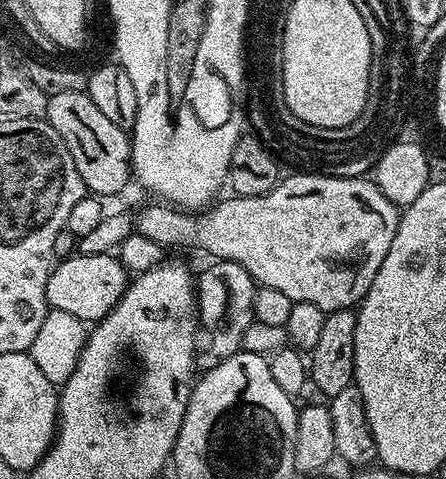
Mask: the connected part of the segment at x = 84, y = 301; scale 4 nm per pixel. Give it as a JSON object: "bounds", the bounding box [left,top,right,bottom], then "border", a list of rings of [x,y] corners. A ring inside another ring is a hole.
{"bounds":[47,253,129,323],"border":[[[79,253],[60,260],[52,268],[47,284],[47,303],[50,308],[69,311],[85,323],[99,321],[111,310],[129,284],[129,274],[123,268],[118,256],[111,253],[85,255]]]}

